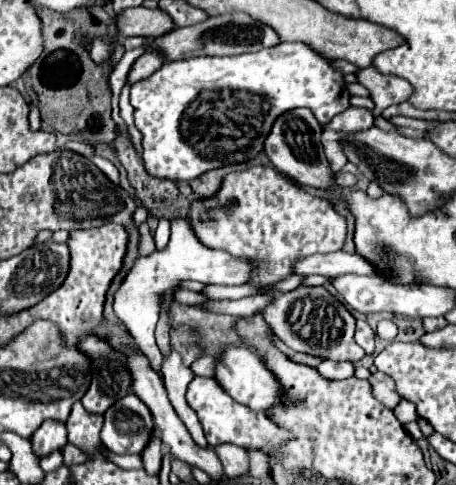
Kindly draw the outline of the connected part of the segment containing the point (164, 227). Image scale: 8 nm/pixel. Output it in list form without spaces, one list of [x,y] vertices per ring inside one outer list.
[[[161,218],[159,220],[159,224],[154,235],[156,249],[157,250],[164,249],[169,241],[169,237],[170,237],[170,222],[165,218]]]

